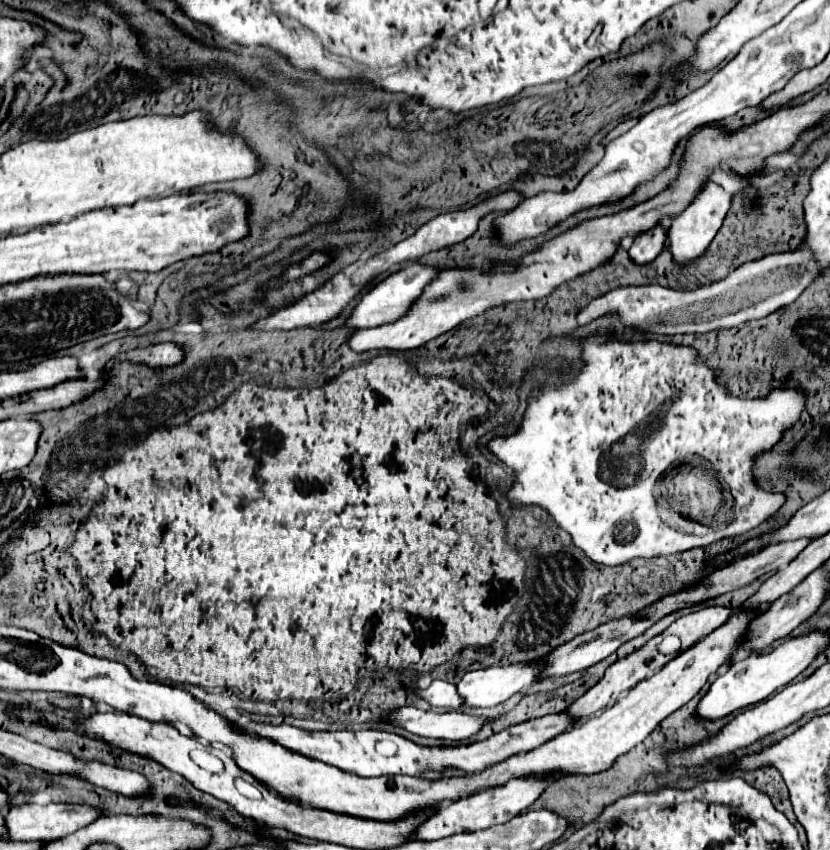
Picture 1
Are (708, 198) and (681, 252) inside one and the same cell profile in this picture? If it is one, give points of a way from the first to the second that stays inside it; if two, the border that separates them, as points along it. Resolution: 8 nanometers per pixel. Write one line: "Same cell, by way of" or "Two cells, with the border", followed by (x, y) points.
Same cell, by way of (685, 248)

